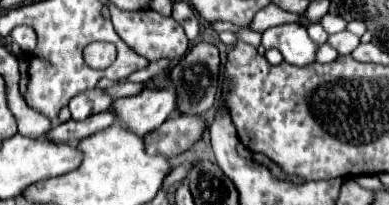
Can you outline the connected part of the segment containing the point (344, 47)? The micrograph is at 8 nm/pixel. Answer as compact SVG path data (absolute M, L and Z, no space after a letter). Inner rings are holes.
M345 30L345 32L339 32L339 34L329 36L327 42L329 42L333 48L337 48L339 54L351 54L351 52L359 46L361 38L359 38L357 34L351 34L349 30Z

